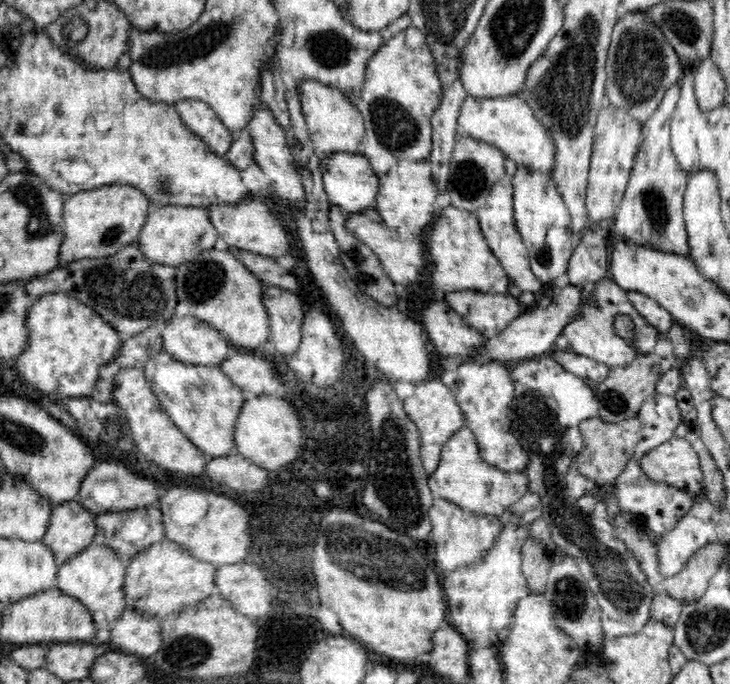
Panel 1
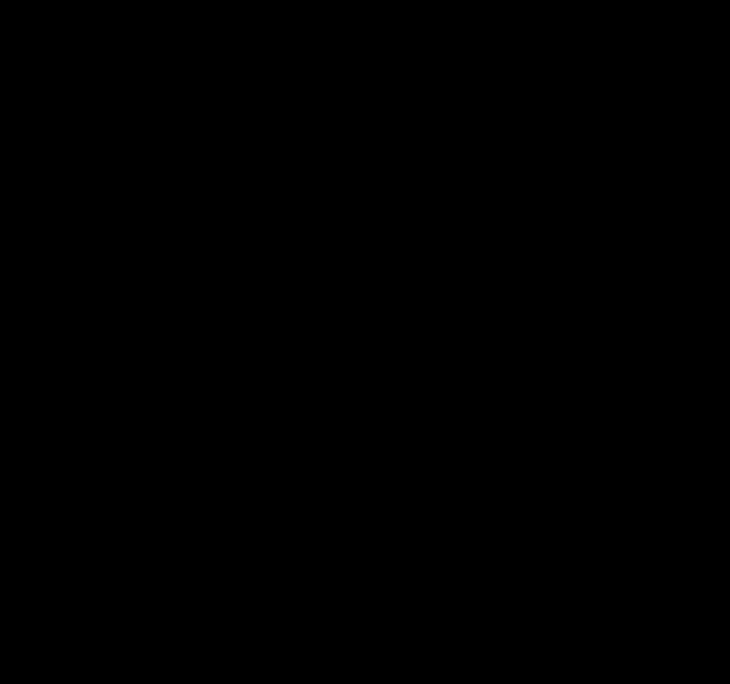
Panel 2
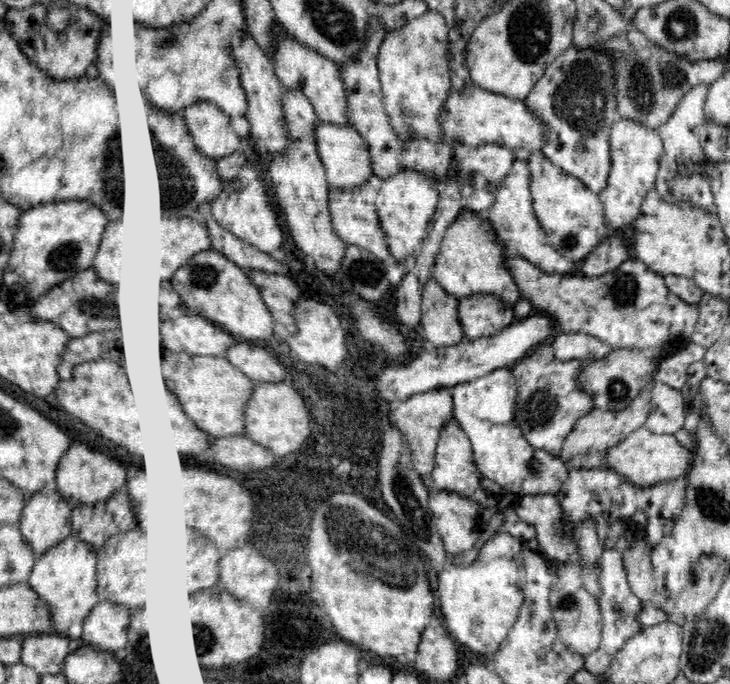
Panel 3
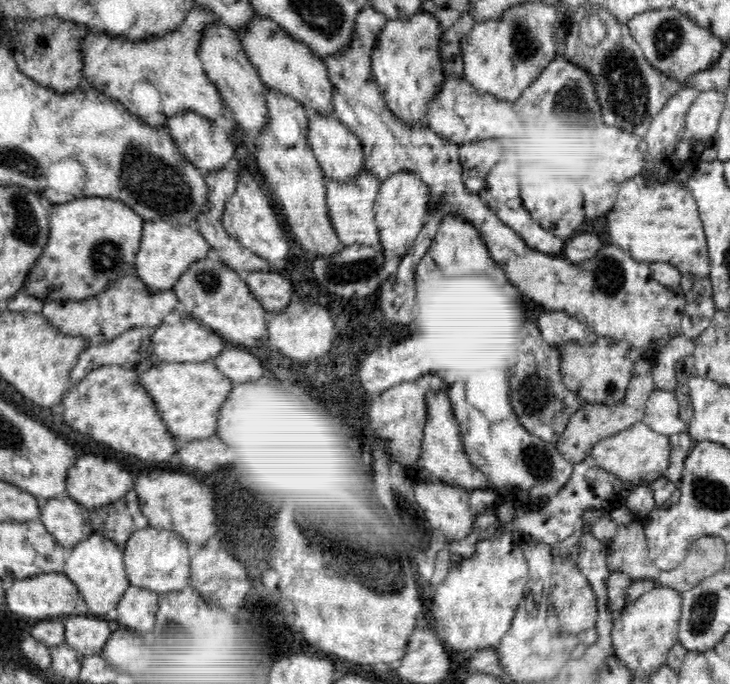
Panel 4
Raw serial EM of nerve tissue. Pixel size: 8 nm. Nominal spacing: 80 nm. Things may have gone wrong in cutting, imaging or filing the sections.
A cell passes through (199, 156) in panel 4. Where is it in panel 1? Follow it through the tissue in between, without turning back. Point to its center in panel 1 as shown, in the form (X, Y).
(198, 116)

